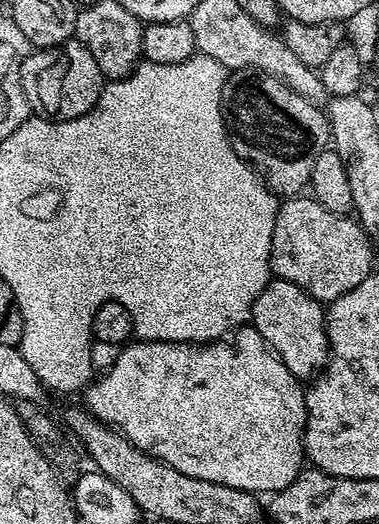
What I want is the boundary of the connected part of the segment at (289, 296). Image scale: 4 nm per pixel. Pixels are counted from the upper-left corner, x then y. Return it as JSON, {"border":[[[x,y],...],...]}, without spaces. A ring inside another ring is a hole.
{"border":[[[278,279],[268,281],[253,303],[250,324],[261,335],[264,346],[278,357],[279,364],[297,379],[314,378],[326,366],[329,346],[325,305],[301,291],[301,287]]]}

